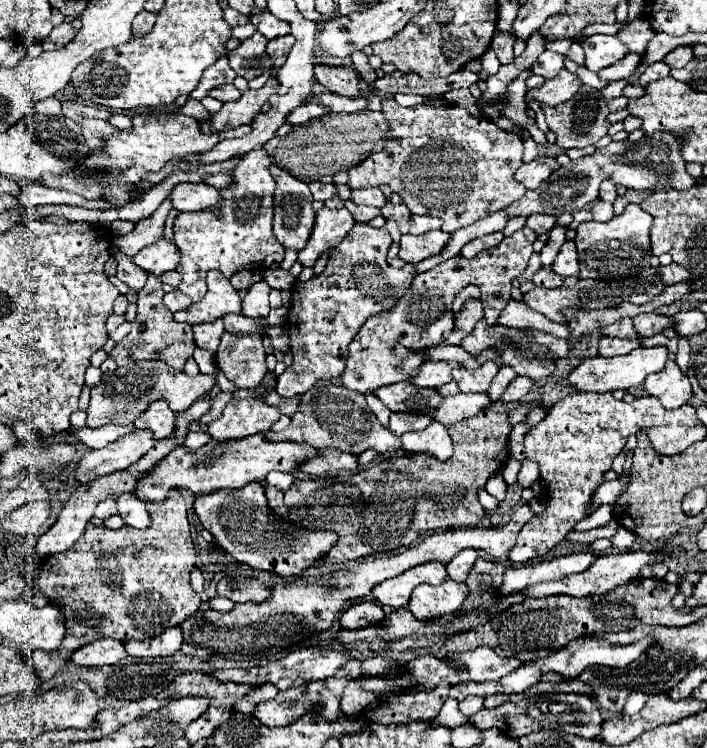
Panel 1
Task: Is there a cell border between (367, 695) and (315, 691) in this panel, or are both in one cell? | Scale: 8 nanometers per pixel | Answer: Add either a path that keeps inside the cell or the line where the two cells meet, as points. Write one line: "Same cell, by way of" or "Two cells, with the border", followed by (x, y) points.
Two cells, with the border (340, 713), (340, 703), (345, 688), (350, 684), (350, 681)

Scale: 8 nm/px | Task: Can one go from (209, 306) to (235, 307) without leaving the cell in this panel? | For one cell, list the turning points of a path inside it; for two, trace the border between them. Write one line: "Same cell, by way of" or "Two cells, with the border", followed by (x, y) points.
Same cell, by way of (222, 307)

